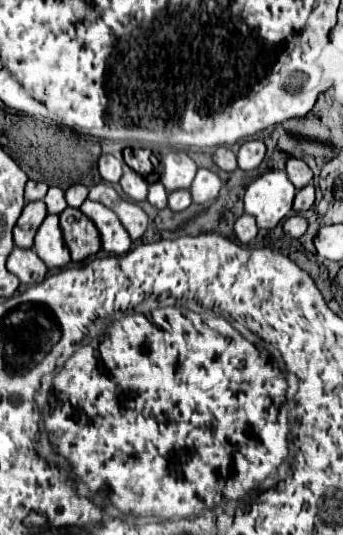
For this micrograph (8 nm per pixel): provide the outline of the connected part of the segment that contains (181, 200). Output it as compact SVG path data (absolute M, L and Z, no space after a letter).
M179 189L179 191L171 191L169 193L169 209L171 211L183 211L191 205L191 193L187 189Z

